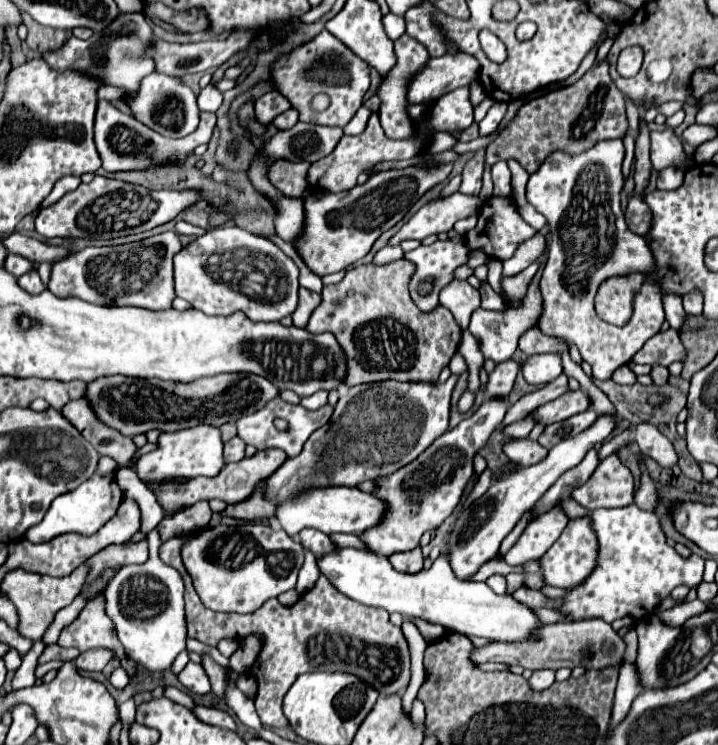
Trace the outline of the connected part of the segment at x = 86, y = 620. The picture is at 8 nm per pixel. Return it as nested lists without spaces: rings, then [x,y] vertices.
[[[102,590],[86,600],[86,606],[72,624],[62,628],[60,644],[64,648],[78,648],[80,652],[86,652],[90,648],[112,648],[116,656],[122,660],[126,672],[130,676],[134,672],[134,662],[128,660],[128,656],[124,654],[116,630],[112,626],[112,620],[106,616]]]

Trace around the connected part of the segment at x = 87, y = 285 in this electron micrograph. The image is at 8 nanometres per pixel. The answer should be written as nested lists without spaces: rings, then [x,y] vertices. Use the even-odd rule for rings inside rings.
[[[164,232],[142,242],[84,248],[62,258],[52,266],[48,290],[60,298],[80,298],[100,306],[140,306],[148,310],[166,310],[174,300],[172,258],[182,250],[176,232]]]

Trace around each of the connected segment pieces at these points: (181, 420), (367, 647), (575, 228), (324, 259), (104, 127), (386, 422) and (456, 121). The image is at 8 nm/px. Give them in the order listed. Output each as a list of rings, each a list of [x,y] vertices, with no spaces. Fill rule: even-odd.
[[[238,372],[200,378],[188,384],[164,382],[158,378],[144,380],[130,376],[108,376],[90,382],[86,396],[104,424],[120,430],[122,434],[136,436],[152,428],[162,432],[178,432],[184,428],[194,428],[198,424],[222,426],[226,422],[234,422],[238,416],[254,414],[278,394],[280,390],[266,378]]]
[[[176,536],[166,540],[160,546],[160,558],[176,568],[184,578],[184,602],[188,618],[188,636],[196,638],[208,646],[216,646],[224,638],[244,640],[256,636],[262,642],[262,648],[250,666],[250,674],[258,680],[256,712],[262,720],[262,726],[286,728],[290,726],[288,718],[282,712],[282,698],[294,684],[294,680],[304,672],[350,672],[366,682],[372,682],[378,692],[394,694],[408,686],[410,680],[410,654],[408,644],[398,626],[388,620],[386,610],[376,610],[354,602],[352,598],[340,594],[324,574],[320,574],[316,586],[308,590],[294,606],[284,606],[276,598],[264,602],[252,614],[232,614],[232,612],[214,612],[204,608],[200,596],[194,590],[192,578],[182,564],[180,550],[190,536]]]
[[[604,140],[598,142],[588,154],[568,158],[568,154],[552,154],[534,172],[526,184],[526,200],[546,216],[552,244],[548,262],[540,280],[540,290],[544,294],[546,310],[540,318],[540,330],[546,336],[554,336],[566,342],[566,346],[576,346],[584,358],[590,362],[592,376],[596,380],[608,380],[612,372],[632,360],[632,356],[652,338],[664,324],[662,292],[654,284],[644,284],[636,294],[634,314],[630,322],[622,328],[600,320],[594,312],[596,286],[614,274],[626,274],[628,270],[652,270],[652,256],[642,236],[632,234],[624,222],[618,198],[624,186],[622,182],[622,160],[624,142]],[[586,170],[586,224],[582,220],[580,202],[576,200],[578,180]]]
[[[444,164],[434,170],[420,170],[420,168],[388,170],[374,174],[364,184],[354,186],[346,192],[324,194],[320,198],[308,196],[304,200],[306,226],[302,238],[296,242],[296,248],[300,250],[304,262],[318,276],[344,270],[348,264],[366,256],[374,240],[382,232],[392,228],[396,222],[400,222],[404,214],[410,210],[410,206],[422,198],[424,192],[444,182],[450,170],[452,164]]]
[[[98,100],[98,110],[96,110],[96,122],[94,122],[94,136],[96,136],[96,148],[102,158],[102,168],[106,172],[118,172],[118,170],[138,170],[138,168],[150,168],[152,164],[166,162],[170,158],[174,160],[184,160],[186,154],[192,154],[192,150],[198,144],[206,144],[212,136],[214,124],[216,124],[216,114],[210,112],[200,112],[200,122],[196,132],[180,138],[180,140],[170,140],[160,136],[158,132],[150,130],[142,122],[138,122],[132,116],[126,116],[120,112],[112,102],[108,100]]]
[[[450,376],[444,384],[424,384],[424,382],[396,382],[396,380],[386,380],[382,384],[360,384],[348,388],[332,414],[332,422],[328,422],[324,428],[318,428],[304,444],[302,452],[296,458],[288,458],[272,476],[264,480],[264,486],[252,496],[248,496],[242,502],[228,504],[222,512],[218,512],[222,518],[238,518],[238,520],[248,520],[248,522],[258,522],[258,520],[270,520],[276,512],[276,506],[280,502],[296,498],[304,494],[304,490],[314,488],[316,484],[302,484],[302,470],[314,474],[332,474],[330,476],[330,486],[358,486],[364,480],[374,480],[380,476],[394,474],[402,466],[410,464],[416,460],[436,438],[440,438],[446,428],[448,428],[448,412],[450,412],[450,394],[456,384],[456,376]]]
[[[468,88],[452,90],[440,96],[432,110],[434,130],[466,130],[472,124],[472,104],[468,102]]]

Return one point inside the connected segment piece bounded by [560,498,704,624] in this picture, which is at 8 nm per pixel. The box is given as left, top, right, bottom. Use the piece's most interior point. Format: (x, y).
(636, 570)

